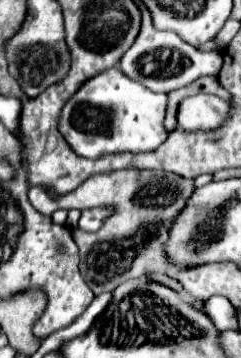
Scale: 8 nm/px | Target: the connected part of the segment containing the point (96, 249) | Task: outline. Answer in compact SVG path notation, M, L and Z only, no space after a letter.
M121 170L101 176L97 174L81 184L75 192L69 192L59 200L51 200L45 188L31 186L29 200L35 210L47 216L51 216L55 208L113 208L113 214L97 232L75 232L75 242L81 250L81 274L97 296L103 292L113 292L113 288L129 278L149 272L163 272L167 266L165 240L169 240L169 224L173 222L173 216L181 214L185 200L189 200L193 192L193 180L177 174L175 180L155 180L155 172L151 170Z

